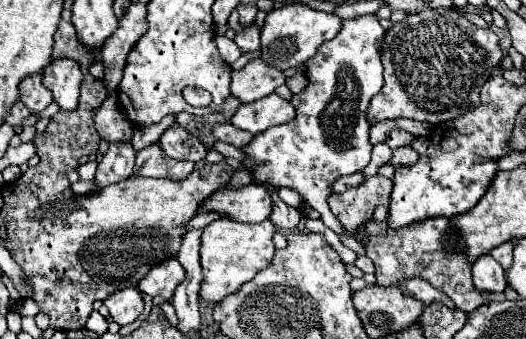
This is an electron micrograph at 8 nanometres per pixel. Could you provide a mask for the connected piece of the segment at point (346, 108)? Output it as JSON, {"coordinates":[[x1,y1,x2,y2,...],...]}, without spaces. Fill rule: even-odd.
{"coordinates":[[361,16,355,20,345,20,337,38,325,42,313,58,307,60,307,88,293,96,291,104,297,116,283,126,273,126,261,134,255,134,249,144,241,148,243,166,251,172,253,184,273,186,273,188,293,188,297,190,305,202,321,214,321,220,327,228,341,234,341,226,337,226,337,218,333,218,327,198,333,194,333,182,341,176,355,174,363,170,371,160,373,144,369,142,369,122,367,122,367,106,369,100,379,94,383,88,383,64,381,64,381,44,385,30,381,28,377,16]]}

